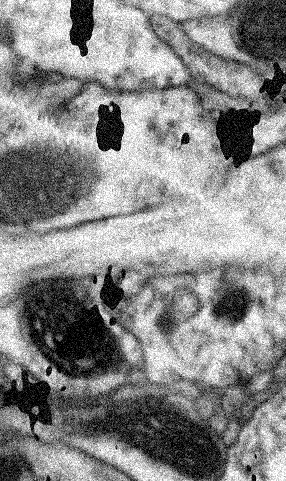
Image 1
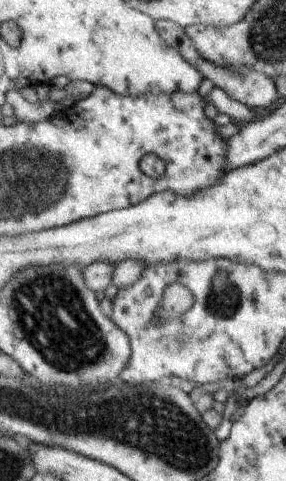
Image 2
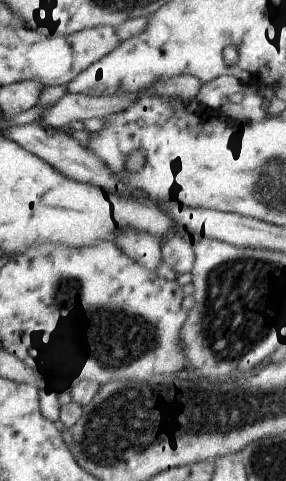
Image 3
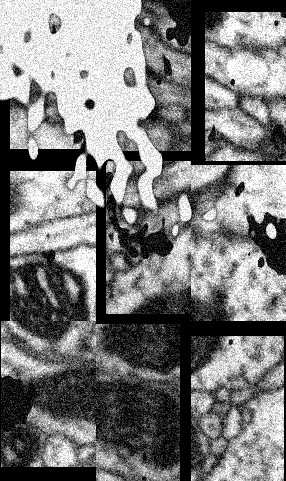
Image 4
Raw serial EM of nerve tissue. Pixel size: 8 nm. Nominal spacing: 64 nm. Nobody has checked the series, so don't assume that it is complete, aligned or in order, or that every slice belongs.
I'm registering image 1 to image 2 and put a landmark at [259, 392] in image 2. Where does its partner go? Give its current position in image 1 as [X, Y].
[267, 396]

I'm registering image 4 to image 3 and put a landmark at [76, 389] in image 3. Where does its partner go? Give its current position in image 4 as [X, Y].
[206, 404]

